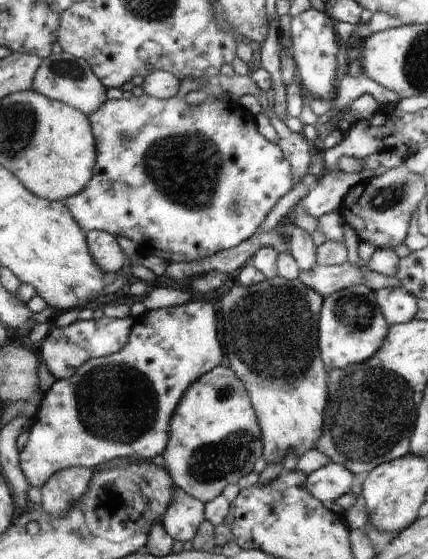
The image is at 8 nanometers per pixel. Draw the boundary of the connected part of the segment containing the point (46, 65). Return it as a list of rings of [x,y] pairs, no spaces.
[[[65,51],[46,56],[43,59],[43,64],[35,76],[33,89],[48,99],[62,102],[62,104],[80,110],[86,116],[96,112],[107,100],[107,89],[91,68],[90,62],[71,56],[70,53]]]

